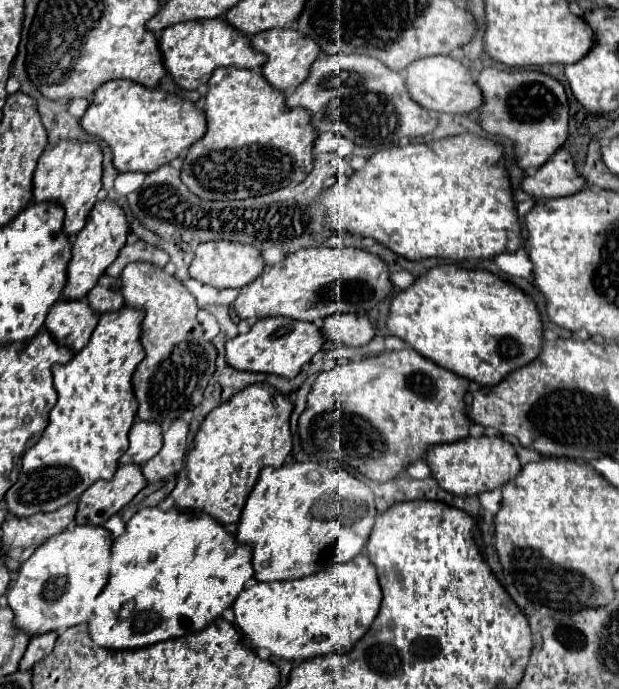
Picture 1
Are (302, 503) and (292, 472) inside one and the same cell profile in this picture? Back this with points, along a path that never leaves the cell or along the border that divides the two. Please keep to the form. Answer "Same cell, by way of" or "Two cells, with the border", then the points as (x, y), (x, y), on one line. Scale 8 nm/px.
Same cell, by way of (299, 485)

